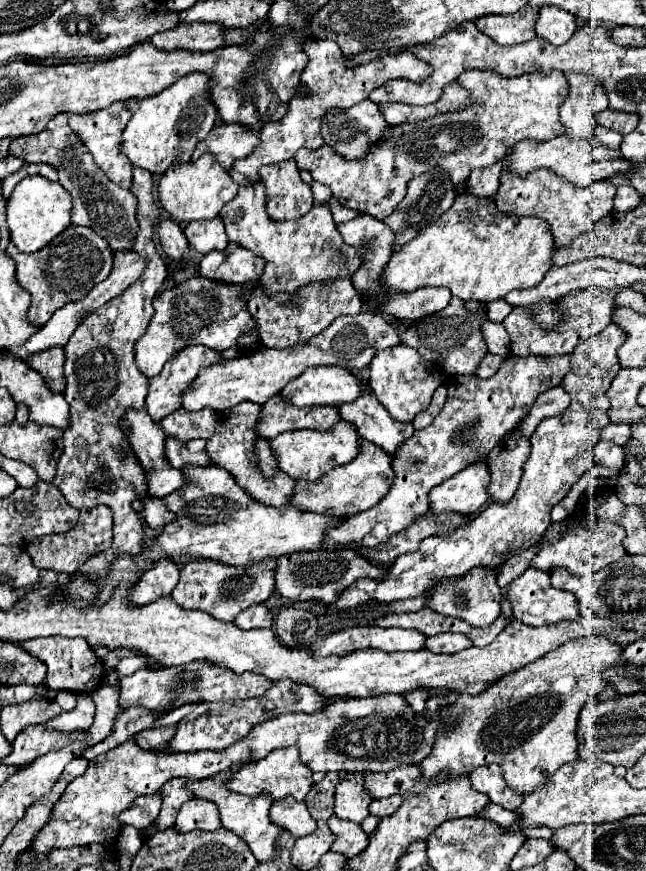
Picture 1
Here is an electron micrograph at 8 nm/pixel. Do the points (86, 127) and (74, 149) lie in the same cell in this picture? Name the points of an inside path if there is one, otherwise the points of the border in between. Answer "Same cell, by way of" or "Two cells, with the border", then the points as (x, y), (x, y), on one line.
Two cells, with the border (67, 113), (69, 125), (82, 139), (84, 146), (93, 156), (94, 164), (114, 184), (118, 184), (120, 188), (130, 189)

